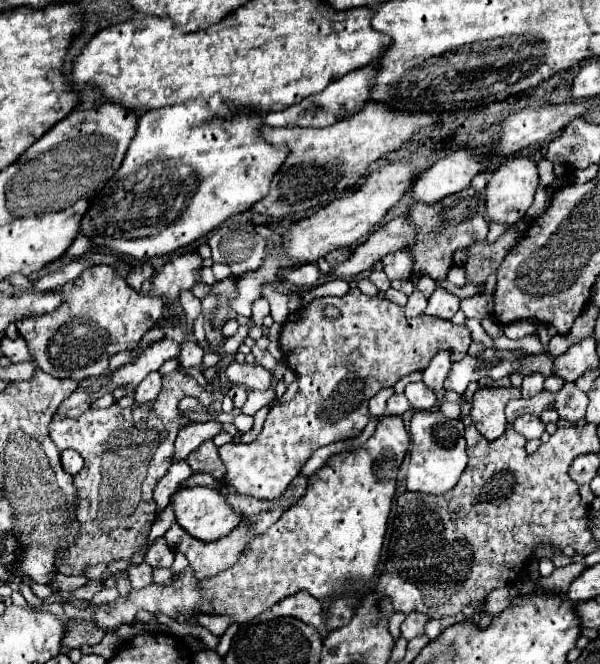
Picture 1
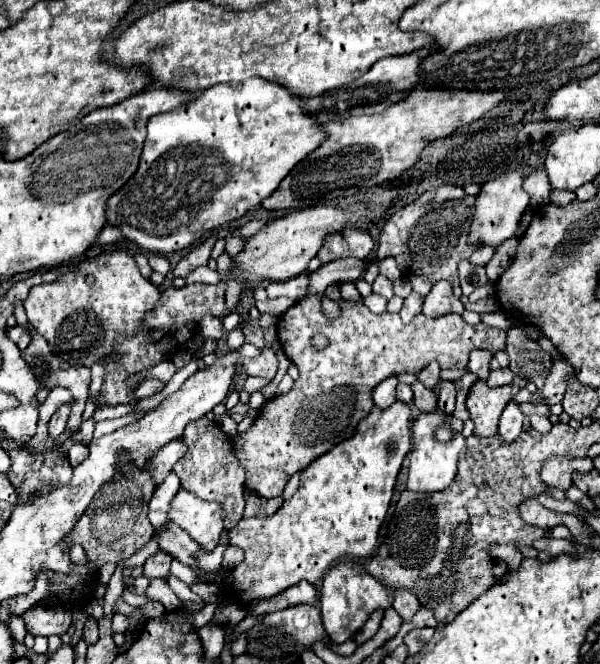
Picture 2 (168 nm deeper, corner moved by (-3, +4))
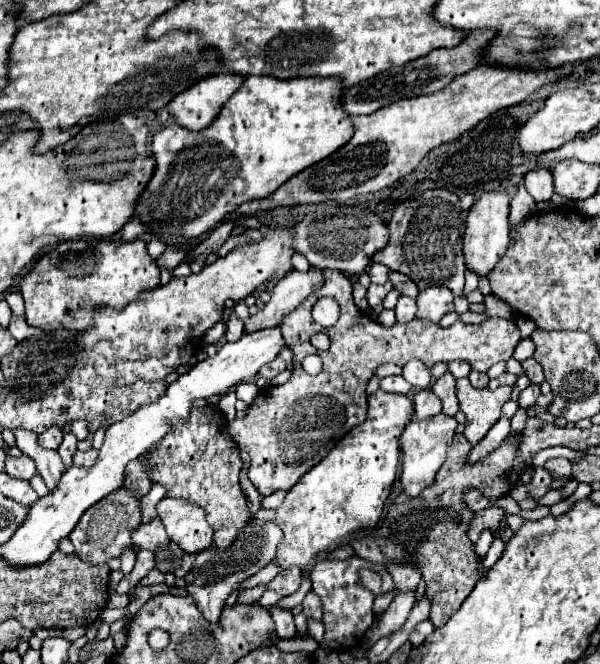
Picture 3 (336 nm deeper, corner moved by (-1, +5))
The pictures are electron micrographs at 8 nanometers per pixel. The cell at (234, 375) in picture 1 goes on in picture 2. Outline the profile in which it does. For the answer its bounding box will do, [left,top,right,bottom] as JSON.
[242,350,278,380]

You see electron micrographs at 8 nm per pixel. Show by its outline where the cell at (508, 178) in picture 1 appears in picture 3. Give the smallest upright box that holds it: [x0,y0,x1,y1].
[464,191,510,277]

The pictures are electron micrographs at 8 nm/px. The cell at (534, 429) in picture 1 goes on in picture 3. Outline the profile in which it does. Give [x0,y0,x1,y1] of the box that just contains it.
[518,383,540,409]

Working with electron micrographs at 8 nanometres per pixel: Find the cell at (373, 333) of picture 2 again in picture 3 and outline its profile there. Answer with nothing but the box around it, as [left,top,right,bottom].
[228,269,520,497]

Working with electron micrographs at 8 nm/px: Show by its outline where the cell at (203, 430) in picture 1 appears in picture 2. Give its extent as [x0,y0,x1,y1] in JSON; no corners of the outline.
[150,438,186,484]

